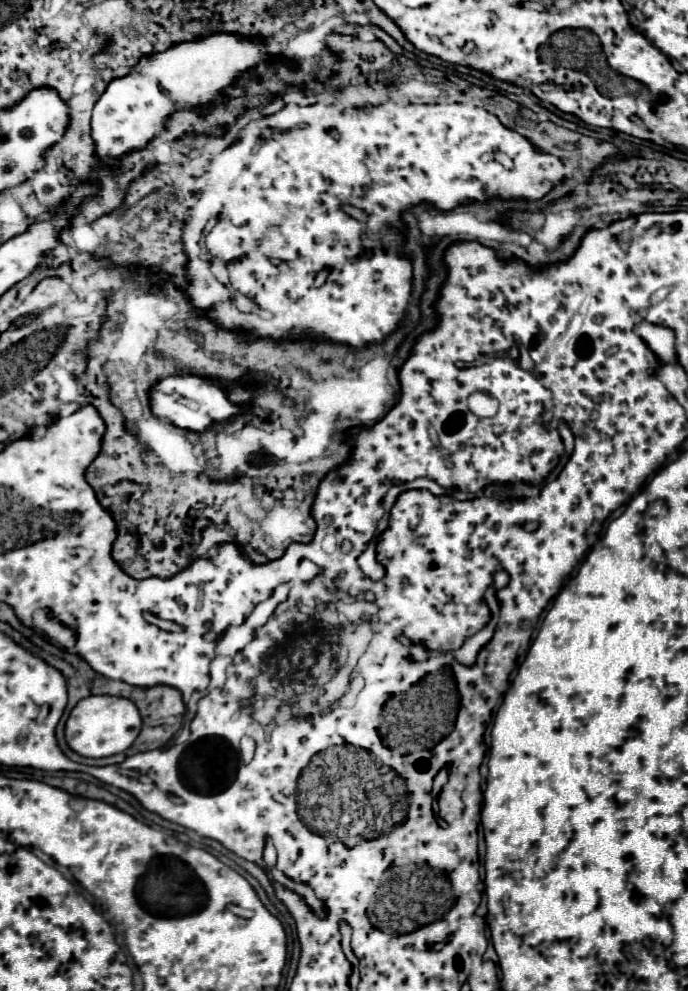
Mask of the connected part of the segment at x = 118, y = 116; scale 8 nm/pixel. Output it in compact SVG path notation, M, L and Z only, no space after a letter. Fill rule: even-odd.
M229 33L173 45L165 53L143 57L139 61L139 71L111 81L92 111L91 136L97 145L97 155L109 161L145 147L147 141L163 131L163 125L173 111L191 107L207 109L211 103L223 101L223 97L219 97L221 89L237 83L239 73L255 67L261 59L265 59L265 55L259 37L245 39Z

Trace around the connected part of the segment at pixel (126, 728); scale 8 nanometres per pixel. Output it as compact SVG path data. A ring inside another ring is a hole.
M91 695L87 699L81 699L73 707L65 723L65 741L75 753L97 759L127 751L131 743L137 739L139 731L141 731L141 715L129 699L111 695Z

